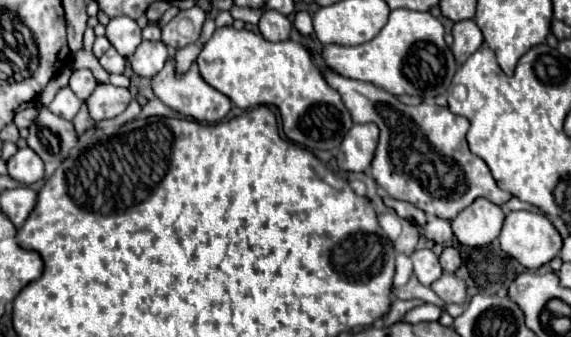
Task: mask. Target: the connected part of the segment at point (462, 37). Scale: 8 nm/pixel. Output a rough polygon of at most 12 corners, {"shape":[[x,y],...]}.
{"shape":[[459,21],[453,27],[453,53],[463,65],[483,43],[475,21]]}

